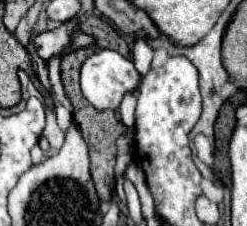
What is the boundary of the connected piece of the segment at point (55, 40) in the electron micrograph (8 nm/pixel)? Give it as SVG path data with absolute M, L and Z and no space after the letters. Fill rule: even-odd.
M76 18L74 20L68 20L64 22L60 28L56 30L46 30L42 34L38 34L34 38L34 46L38 50L38 54L48 60L52 54L62 54L62 50L68 46L68 38L70 34L78 28L78 22Z

